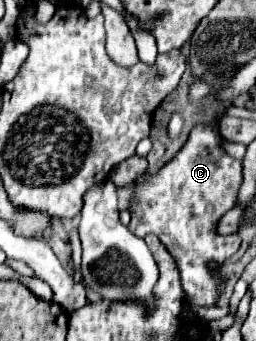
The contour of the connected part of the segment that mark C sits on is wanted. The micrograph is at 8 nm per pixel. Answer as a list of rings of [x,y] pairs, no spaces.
[[[212,124],[196,126],[184,148],[160,172],[154,176],[146,174],[136,182],[136,202],[132,204],[132,222],[128,228],[140,238],[156,234],[162,240],[178,264],[182,290],[190,304],[210,306],[224,288],[220,280],[212,278],[206,262],[216,260],[222,264],[240,246],[240,236],[216,234],[216,222],[224,212],[234,208],[240,182],[240,160],[230,158],[220,148],[220,134],[212,130]]]

